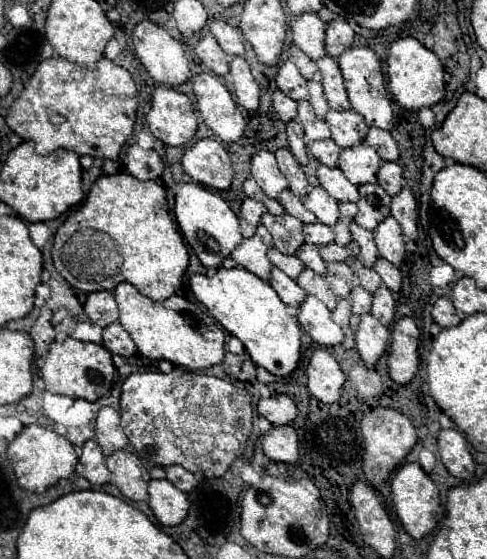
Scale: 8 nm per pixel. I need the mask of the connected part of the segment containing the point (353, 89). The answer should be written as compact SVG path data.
M352 46L352 48L344 50L336 58L336 62L338 62L340 70L342 70L344 80L346 80L346 92L348 92L352 108L358 114L364 116L364 120L366 120L368 126L390 130L392 124L394 124L394 110L392 110L392 102L390 102L386 86L384 86L384 74L382 74L378 56L370 48L366 48L366 46L362 46L362 48Z

